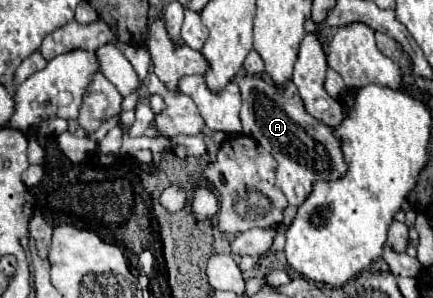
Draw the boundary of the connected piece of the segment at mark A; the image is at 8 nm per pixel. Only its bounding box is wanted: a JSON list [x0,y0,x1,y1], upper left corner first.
[233,74,349,206]

